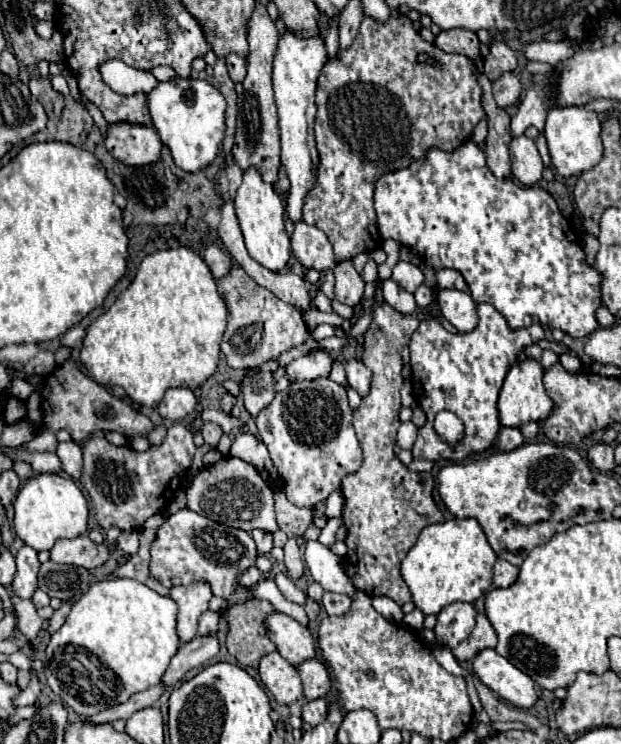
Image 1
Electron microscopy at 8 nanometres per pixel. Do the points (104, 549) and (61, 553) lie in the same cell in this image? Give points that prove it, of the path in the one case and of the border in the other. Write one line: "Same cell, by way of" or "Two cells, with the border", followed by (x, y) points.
Same cell, by way of (103, 553), (90, 564), (73, 551)

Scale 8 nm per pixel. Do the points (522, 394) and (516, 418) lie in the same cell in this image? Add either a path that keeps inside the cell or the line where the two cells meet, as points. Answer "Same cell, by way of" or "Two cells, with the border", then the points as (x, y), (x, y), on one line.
Same cell, by way of (512, 417)

